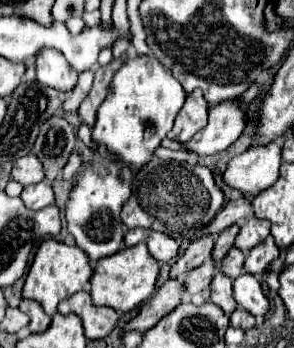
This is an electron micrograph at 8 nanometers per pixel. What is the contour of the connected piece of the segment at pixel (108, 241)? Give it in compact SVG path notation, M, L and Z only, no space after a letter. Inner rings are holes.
M93 160L71 190L67 202L67 230L75 238L77 246L89 256L91 264L115 254L123 244L123 222L119 212L123 202L129 198L129 184L131 174L125 174L123 182L119 182L119 174L115 174L105 160Z

